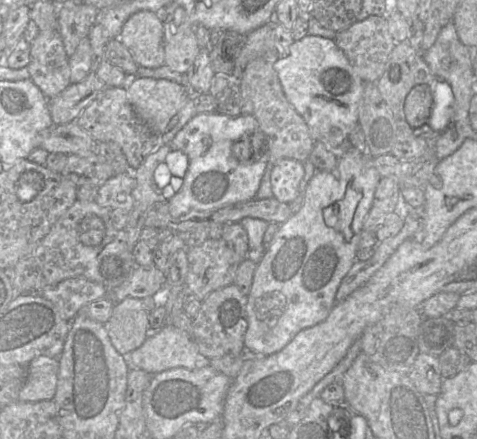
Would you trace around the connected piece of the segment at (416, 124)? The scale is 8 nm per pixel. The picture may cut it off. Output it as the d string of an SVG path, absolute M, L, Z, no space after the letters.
M428 85L415 86L404 103L405 117L410 127L419 128L429 124L432 118L434 95Z

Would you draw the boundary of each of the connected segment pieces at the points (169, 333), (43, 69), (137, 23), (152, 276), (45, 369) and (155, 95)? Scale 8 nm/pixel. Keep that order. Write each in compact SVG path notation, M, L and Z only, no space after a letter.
M164 325L157 331L152 331L145 342L128 357L128 367L141 369L150 375L163 372L168 369L182 367L194 370L203 366L208 366L210 360L204 358L198 351L192 337L186 332L173 327Z
M58 29L41 30L30 43L30 79L48 99L71 84L68 60Z
M141 10L132 14L118 38L139 66L157 68L164 64L164 30L157 12Z
M155 265L136 266L131 275L117 288L109 290L109 298L119 303L126 298L143 299L155 295L166 286L166 275Z
M38 356L27 365L27 377L19 392L21 402L52 400L57 386L58 360Z
M141 76L128 77L129 79L127 81L127 84L123 86L125 86L127 89L127 98L135 113L149 128L161 134L165 133L171 118L175 116L174 114L180 112L189 97L186 89L177 82L168 79Z

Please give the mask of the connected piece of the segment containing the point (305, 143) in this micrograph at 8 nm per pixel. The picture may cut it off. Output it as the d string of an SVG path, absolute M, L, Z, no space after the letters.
M277 50L268 51L246 65L240 80L241 112L256 118L259 129L265 136L267 162L274 164L279 159L304 162L311 155L315 141L306 122L284 94L273 66L278 58Z

